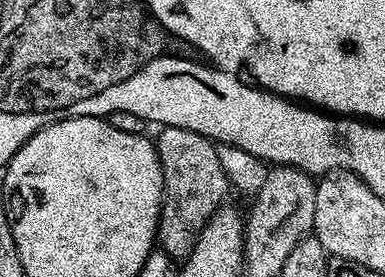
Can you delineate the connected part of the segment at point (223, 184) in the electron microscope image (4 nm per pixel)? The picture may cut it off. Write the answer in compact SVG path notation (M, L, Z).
M163 127L158 130L159 138L154 138L153 144L159 162L161 163L161 175L163 176L163 206L159 208L159 227L157 241L162 252L172 259L186 258L190 253L199 232L205 227L205 223L218 209L224 208L229 190L229 182L225 171L221 167L221 159L216 142L209 140L205 135L197 135L197 131L189 131L185 127Z

